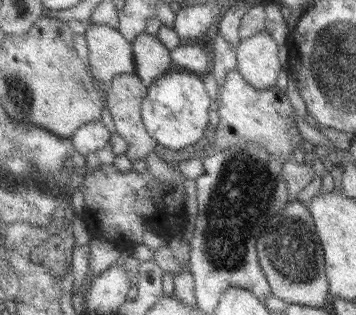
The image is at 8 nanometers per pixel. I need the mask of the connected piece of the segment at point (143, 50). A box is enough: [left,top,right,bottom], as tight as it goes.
[131,33,169,86]

